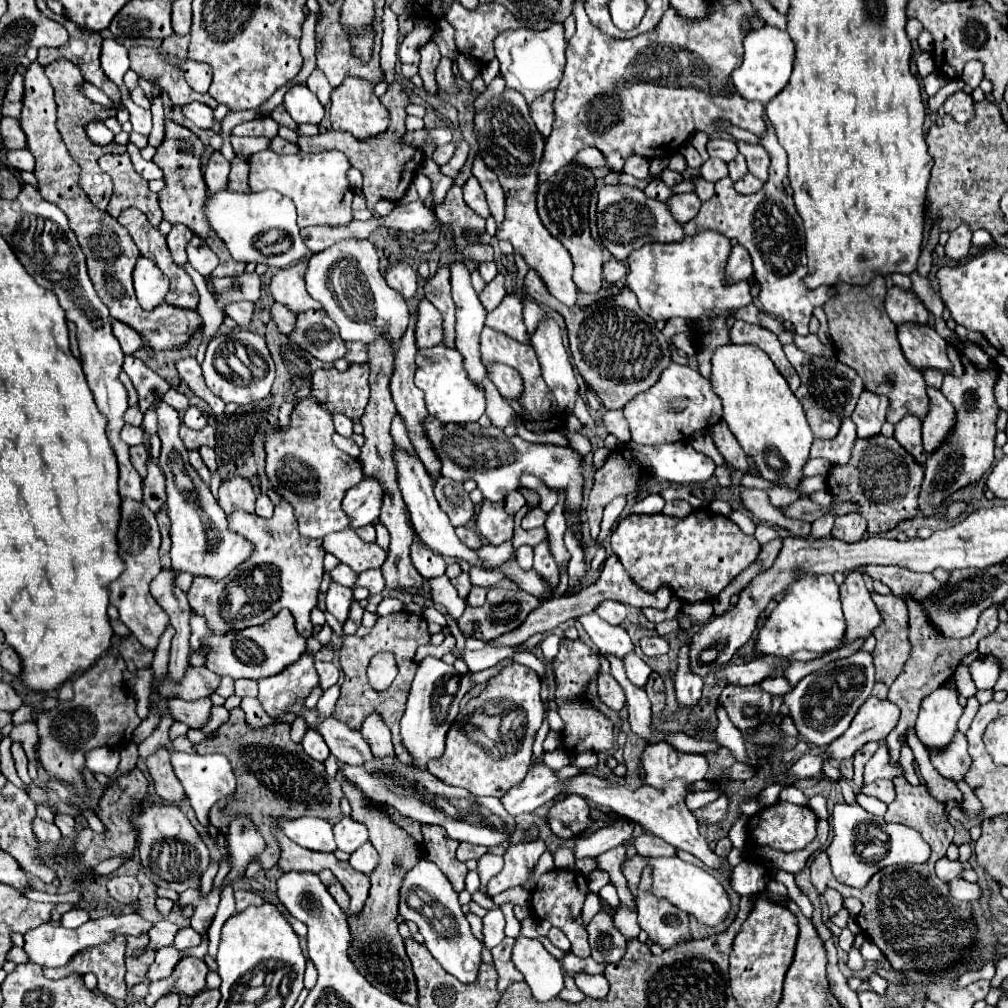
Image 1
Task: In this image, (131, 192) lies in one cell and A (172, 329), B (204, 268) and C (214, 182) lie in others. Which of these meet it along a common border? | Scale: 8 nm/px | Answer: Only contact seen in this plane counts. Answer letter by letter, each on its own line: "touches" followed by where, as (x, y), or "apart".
A: touches (110, 215)
B: apart
C: apart

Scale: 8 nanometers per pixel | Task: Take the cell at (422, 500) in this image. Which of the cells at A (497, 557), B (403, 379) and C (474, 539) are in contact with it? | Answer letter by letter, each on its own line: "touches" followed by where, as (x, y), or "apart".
A: touches (480, 558)
B: touches (425, 468)
C: touches (461, 541)

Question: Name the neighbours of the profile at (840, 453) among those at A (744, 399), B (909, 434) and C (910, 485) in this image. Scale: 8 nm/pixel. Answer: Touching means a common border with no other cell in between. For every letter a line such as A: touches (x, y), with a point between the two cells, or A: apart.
A: touches (810, 448)
B: apart
C: touches (850, 456)

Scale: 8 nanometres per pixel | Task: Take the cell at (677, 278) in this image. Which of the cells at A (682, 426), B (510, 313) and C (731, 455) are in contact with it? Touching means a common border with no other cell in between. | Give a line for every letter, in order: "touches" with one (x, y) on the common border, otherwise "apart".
A: touches (702, 375)
B: apart
C: apart

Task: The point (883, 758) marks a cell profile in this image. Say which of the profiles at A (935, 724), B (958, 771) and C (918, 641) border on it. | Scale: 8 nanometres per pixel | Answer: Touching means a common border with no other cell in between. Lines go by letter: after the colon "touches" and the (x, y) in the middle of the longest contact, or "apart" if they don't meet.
A: apart
B: apart
C: touches (889, 753)

